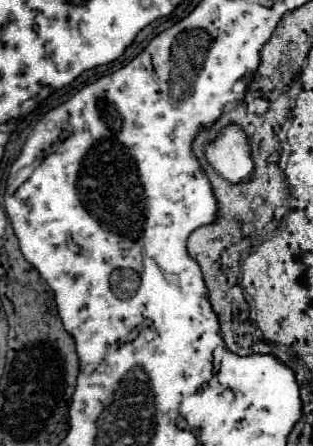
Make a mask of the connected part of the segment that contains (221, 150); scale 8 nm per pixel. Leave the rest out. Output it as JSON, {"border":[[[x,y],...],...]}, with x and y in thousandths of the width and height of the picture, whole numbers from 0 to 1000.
{"border":[[[725,280],[706,298],[655,325],[655,352],[674,374],[738,410],[789,410],[808,401],[815,365],[802,325],[770,280]]]}

